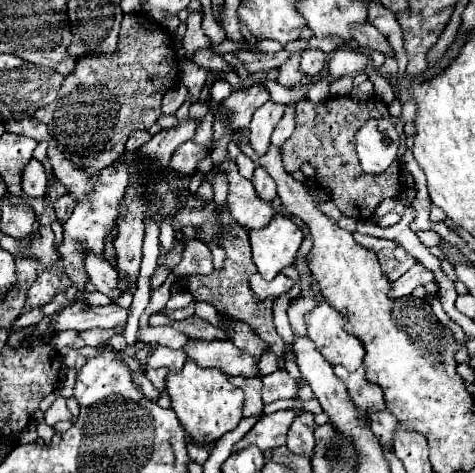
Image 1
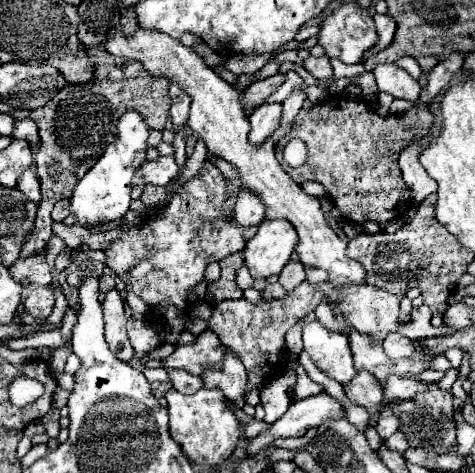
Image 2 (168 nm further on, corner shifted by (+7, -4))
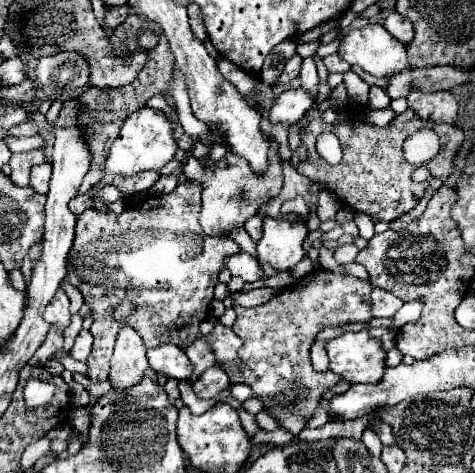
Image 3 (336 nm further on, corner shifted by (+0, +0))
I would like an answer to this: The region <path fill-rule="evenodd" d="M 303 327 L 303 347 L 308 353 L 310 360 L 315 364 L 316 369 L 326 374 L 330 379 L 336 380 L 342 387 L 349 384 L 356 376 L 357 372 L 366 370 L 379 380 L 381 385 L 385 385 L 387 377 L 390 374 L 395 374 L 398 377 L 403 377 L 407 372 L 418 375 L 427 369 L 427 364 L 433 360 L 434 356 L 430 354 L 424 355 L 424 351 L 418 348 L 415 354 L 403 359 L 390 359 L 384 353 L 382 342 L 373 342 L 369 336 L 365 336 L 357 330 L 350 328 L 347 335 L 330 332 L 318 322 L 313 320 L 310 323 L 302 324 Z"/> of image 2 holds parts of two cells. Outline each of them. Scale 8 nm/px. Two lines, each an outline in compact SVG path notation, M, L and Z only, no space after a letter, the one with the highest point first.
M318 322L302 324L303 347L316 369L336 380L342 387L349 384L356 376L353 365L353 352L348 336L330 332Z
M350 328L347 333L350 348L353 352L353 365L357 372L366 370L385 385L387 377L395 374L403 377L407 372L418 375L427 369L427 364L434 356L424 355L424 351L418 348L415 354L403 359L390 359L384 353L382 342L373 342L369 336L365 336L357 330Z

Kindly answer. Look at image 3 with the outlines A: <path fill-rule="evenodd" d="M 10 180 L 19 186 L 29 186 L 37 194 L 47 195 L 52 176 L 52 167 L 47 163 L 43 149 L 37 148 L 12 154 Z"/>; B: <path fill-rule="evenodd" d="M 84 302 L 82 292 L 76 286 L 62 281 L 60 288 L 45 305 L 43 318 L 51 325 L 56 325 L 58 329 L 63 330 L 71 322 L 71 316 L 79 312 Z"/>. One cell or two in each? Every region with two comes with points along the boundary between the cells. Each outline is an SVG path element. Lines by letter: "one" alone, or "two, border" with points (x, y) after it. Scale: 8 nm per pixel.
A: two, border (45, 161), (34, 165), (29, 170), (28, 185)
B: two, border (60, 286), (69, 300), (69, 313), (71, 315)

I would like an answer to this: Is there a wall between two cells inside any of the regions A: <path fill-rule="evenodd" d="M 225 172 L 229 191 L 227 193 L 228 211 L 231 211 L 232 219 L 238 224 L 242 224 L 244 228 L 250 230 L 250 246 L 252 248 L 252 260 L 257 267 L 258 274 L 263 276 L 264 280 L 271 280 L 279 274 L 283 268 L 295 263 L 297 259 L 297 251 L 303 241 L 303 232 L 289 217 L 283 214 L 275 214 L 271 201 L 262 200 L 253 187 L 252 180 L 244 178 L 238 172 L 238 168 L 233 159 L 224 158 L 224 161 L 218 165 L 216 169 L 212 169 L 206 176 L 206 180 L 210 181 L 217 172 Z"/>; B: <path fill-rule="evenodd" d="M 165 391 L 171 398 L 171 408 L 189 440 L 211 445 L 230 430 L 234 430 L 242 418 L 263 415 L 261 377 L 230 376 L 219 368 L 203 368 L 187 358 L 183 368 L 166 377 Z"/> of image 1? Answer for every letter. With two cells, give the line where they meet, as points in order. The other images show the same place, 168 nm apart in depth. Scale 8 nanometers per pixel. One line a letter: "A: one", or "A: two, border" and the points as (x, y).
A: two, border (275, 214), (264, 226), (253, 228), (250, 231)
B: two, border (230, 376), (229, 381), (236, 385), (243, 393), (241, 411), (243, 417)

